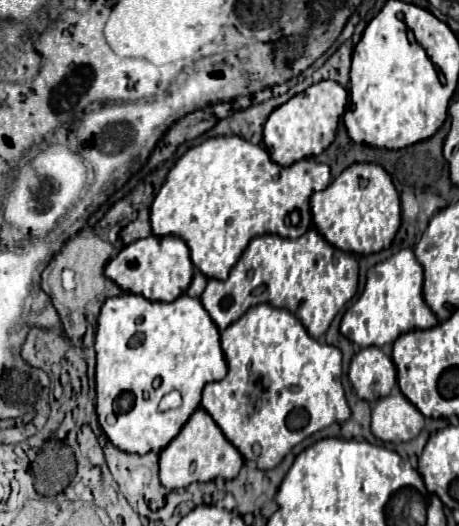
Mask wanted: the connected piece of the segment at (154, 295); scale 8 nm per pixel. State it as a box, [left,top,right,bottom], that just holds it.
[105,236,195,302]

